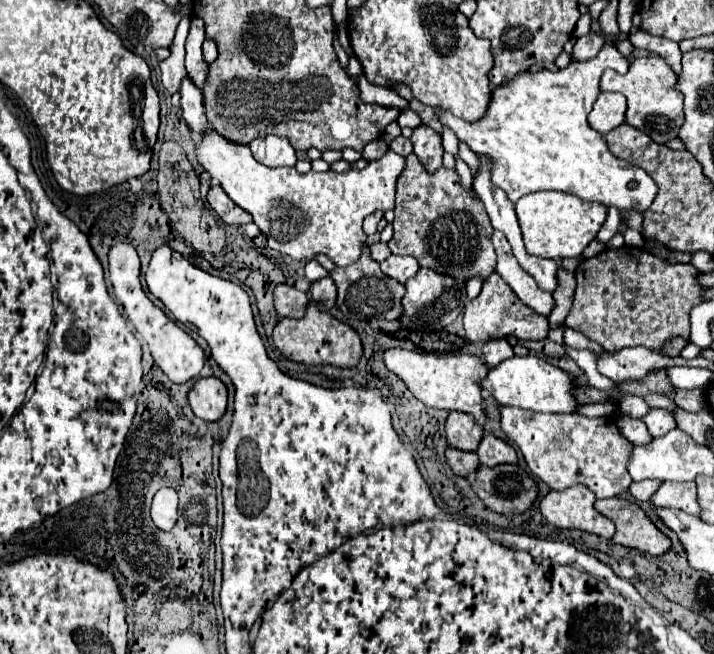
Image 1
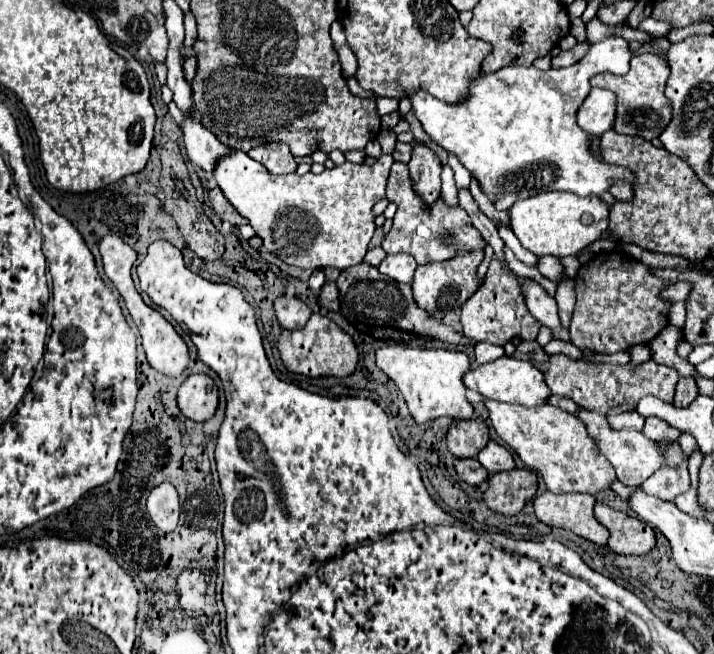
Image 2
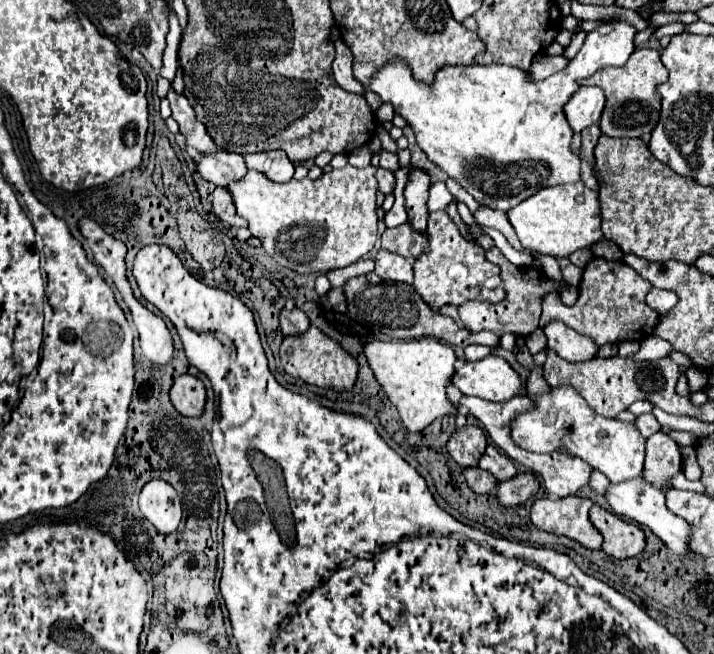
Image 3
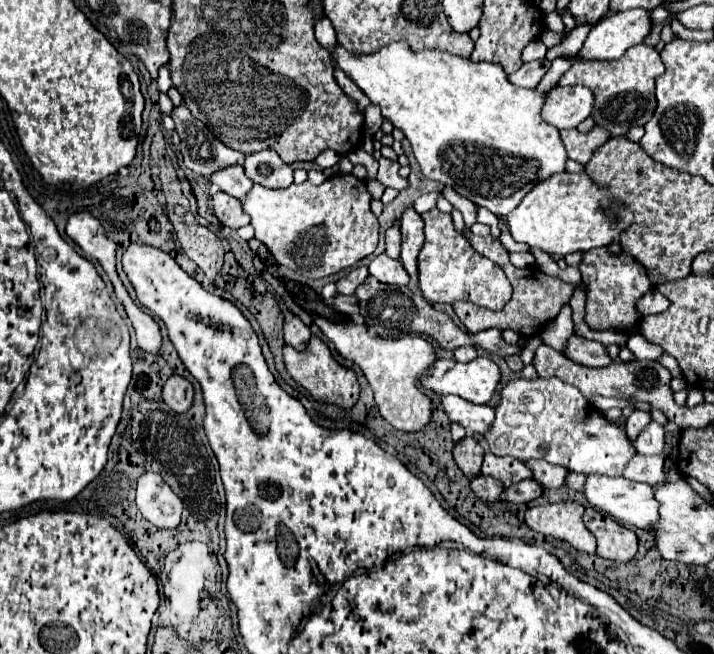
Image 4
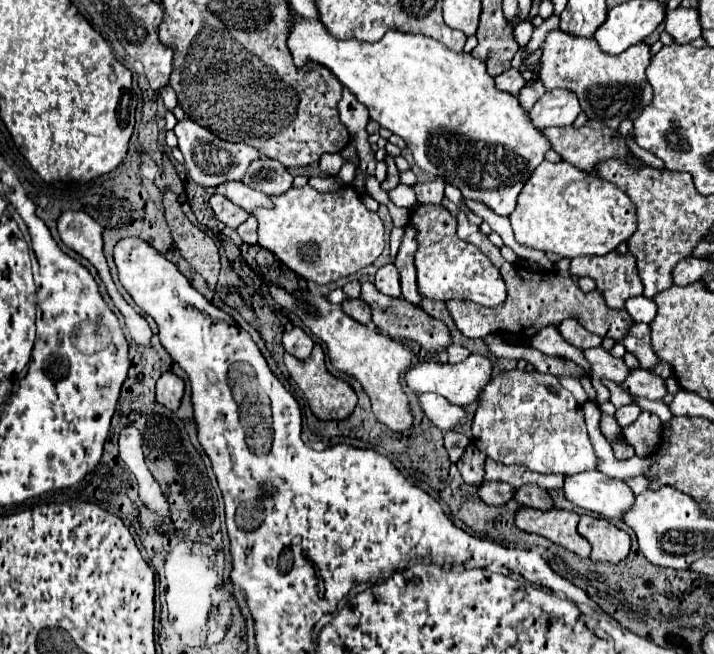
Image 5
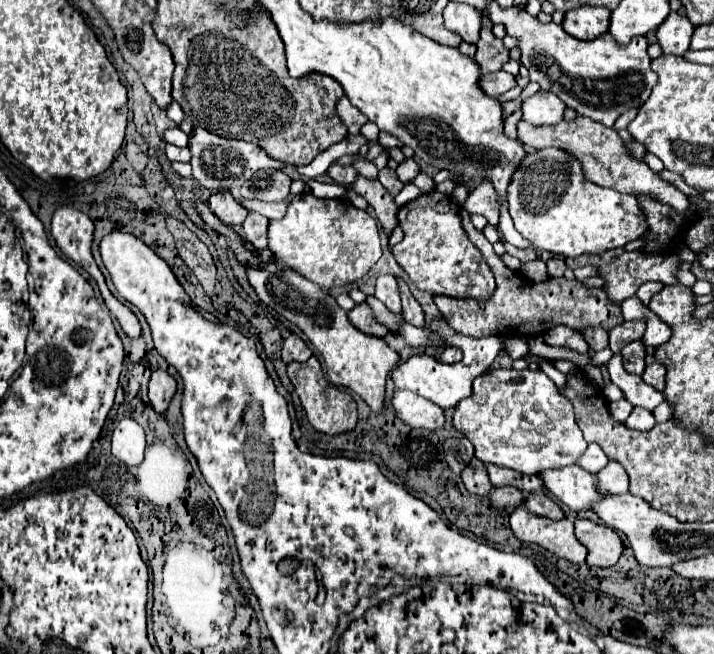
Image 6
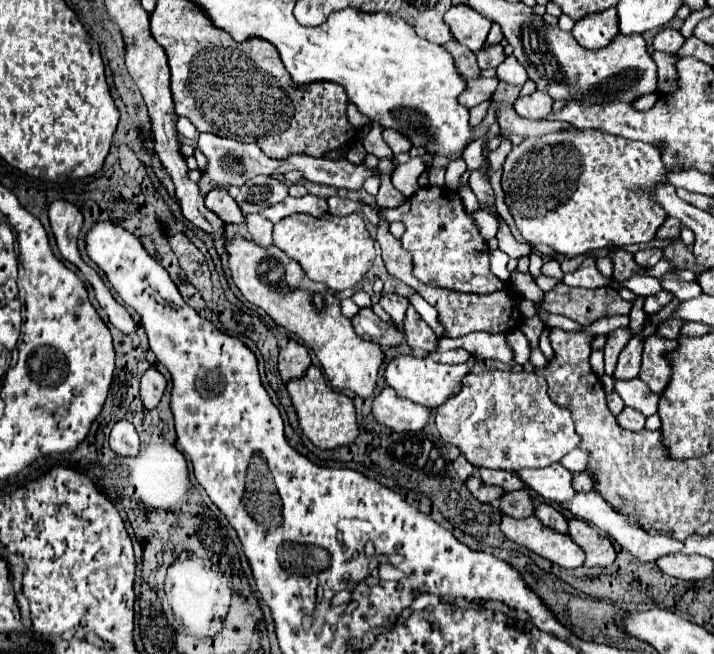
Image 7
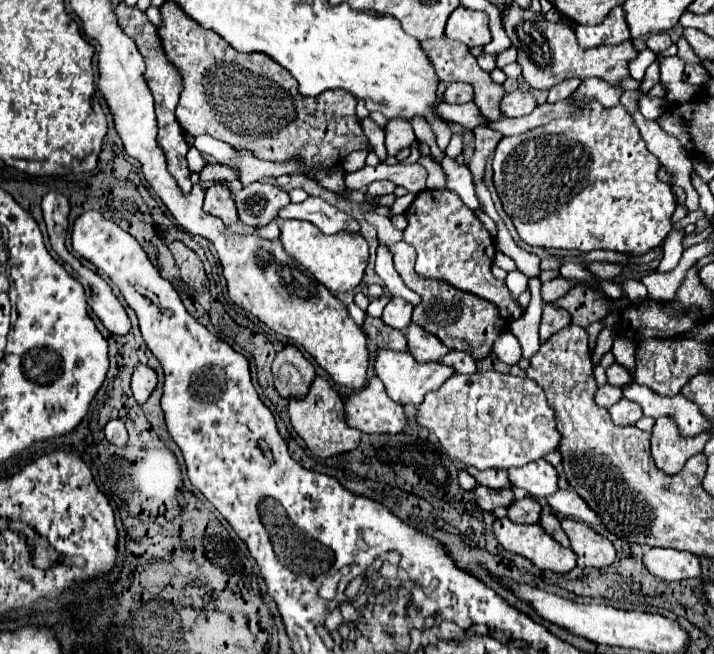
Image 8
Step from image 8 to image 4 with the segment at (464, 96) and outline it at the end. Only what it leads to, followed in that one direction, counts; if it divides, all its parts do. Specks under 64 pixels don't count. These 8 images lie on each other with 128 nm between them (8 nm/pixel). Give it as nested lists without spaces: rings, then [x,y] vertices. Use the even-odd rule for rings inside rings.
[[[534,60],[534,62],[526,62],[522,64],[516,72],[508,74],[508,80],[514,84],[514,86],[520,86],[520,88],[534,88],[540,78],[546,74],[546,70],[550,68],[550,62],[548,60]]]

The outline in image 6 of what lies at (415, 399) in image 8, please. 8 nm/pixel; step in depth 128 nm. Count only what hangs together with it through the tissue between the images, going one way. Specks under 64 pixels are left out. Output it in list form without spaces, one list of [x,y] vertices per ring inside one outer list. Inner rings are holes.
[[[436,318],[430,322],[430,330],[434,334],[438,334],[442,340],[446,340],[450,346],[458,346],[464,352],[464,358],[456,364],[444,364],[440,360],[436,360],[434,356],[428,354],[416,354],[410,356],[406,362],[400,362],[394,370],[392,370],[392,380],[396,384],[396,388],[404,388],[410,392],[416,392],[418,396],[432,400],[434,404],[438,404],[444,410],[454,408],[464,396],[468,396],[472,392],[472,380],[480,374],[484,374],[488,370],[488,366],[494,362],[494,358],[498,356],[498,352],[502,350],[502,338],[500,336],[486,336],[486,338],[470,338],[470,336],[462,336],[458,332],[454,332],[448,322],[444,318]]]

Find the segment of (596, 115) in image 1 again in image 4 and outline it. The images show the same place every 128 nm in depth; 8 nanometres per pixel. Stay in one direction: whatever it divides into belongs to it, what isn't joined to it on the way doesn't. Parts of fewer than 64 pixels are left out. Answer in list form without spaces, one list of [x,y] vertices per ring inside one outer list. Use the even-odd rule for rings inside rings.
[[[556,86],[548,92],[542,106],[544,122],[556,128],[576,128],[592,114],[592,92],[584,86]]]

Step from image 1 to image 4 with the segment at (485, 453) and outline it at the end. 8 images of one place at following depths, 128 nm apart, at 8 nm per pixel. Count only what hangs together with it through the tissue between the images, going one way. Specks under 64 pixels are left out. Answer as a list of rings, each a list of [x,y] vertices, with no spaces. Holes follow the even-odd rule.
[[[486,452],[484,456],[484,464],[482,464],[482,476],[490,476],[490,478],[496,478],[500,482],[504,482],[506,486],[510,484],[516,484],[516,482],[522,482],[526,478],[532,478],[532,472],[530,468],[520,462],[520,460],[512,460],[512,458],[498,458],[498,456],[492,456],[490,452]]]

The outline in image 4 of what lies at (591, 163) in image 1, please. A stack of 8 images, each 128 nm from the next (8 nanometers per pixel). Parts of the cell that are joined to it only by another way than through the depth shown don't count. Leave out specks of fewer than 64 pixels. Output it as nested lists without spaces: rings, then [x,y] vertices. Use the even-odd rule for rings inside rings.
[[[642,8],[612,12],[590,30],[580,54],[594,60],[616,60],[624,56],[628,48],[640,44],[650,30],[650,12]],[[404,40],[390,42],[378,52],[362,56],[354,56],[336,44],[330,50],[330,56],[370,98],[370,102],[380,106],[382,118],[390,120],[394,128],[400,128],[406,134],[426,178],[454,188],[458,194],[470,198],[476,206],[488,208],[496,216],[510,214],[534,184],[564,170],[566,150],[558,130],[544,124],[540,118],[544,94],[528,88],[516,88],[508,82],[508,76],[498,68],[498,64],[472,62],[470,58],[452,56],[444,50],[414,52]]]

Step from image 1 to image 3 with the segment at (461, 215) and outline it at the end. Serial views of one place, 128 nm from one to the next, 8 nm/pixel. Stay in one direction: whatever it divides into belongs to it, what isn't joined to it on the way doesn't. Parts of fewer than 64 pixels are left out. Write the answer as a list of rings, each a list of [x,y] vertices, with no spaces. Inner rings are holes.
[[[378,168],[376,170],[376,180],[378,180],[378,190],[382,194],[392,194],[392,190],[394,190],[394,174],[390,170]],[[402,224],[382,234],[382,248],[414,260],[416,256],[420,256],[420,252],[424,252],[422,248],[428,248],[428,240],[426,240],[426,234],[412,232],[410,224]]]

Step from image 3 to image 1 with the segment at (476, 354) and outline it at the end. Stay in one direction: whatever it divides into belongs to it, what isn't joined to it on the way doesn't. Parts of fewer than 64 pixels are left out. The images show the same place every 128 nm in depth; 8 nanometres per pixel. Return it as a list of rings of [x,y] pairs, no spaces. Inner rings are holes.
[[[492,340],[482,346],[482,356],[484,356],[484,362],[492,368],[492,366],[500,364],[502,360],[514,356],[514,352],[506,340]]]

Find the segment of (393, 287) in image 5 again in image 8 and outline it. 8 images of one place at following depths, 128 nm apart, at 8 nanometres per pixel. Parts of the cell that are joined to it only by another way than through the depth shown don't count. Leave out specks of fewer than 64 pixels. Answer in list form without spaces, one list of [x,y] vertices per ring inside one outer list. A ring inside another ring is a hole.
[[[392,298],[392,302],[388,302],[388,306],[384,308],[380,320],[384,320],[384,324],[390,328],[404,330],[410,324],[410,318],[412,318],[412,304],[406,302],[404,298]]]

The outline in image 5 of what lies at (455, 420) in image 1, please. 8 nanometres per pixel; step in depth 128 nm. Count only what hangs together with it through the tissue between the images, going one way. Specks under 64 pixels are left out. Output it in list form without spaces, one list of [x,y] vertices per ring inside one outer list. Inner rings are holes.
[[[470,444],[462,460],[456,464],[466,484],[478,488],[484,482],[484,460],[486,460],[484,452],[480,452],[474,444]]]

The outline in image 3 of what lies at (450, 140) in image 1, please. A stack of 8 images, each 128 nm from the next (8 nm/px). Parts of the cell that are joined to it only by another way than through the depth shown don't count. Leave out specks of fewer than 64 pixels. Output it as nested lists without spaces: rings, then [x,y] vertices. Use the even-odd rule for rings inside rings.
[[[452,178],[446,182],[446,186],[448,186],[450,194],[452,194],[452,196],[454,196],[458,202],[464,202],[464,204],[468,206],[468,210],[470,210],[472,214],[474,214],[474,212],[480,208],[480,204],[478,204],[478,202],[476,202],[476,200],[474,200],[474,198],[472,198],[472,196],[470,196],[470,194],[468,194],[468,192],[466,192],[466,190],[464,190],[460,184],[458,184],[458,182],[454,182]]]

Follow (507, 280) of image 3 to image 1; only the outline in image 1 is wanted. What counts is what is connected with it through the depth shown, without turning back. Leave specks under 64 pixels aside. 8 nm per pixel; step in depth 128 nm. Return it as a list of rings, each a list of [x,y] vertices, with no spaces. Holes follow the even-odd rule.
[[[492,272],[482,286],[482,292],[466,304],[464,308],[464,330],[470,342],[488,342],[506,336],[516,336],[520,340],[544,340],[548,336],[548,318],[536,316],[532,308],[520,304],[512,288],[500,278],[498,272]]]

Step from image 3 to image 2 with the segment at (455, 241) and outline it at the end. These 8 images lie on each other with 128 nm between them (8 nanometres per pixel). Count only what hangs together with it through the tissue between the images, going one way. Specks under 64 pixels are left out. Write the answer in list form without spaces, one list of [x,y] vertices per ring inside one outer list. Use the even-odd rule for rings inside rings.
[[[458,250],[452,260],[418,266],[412,280],[412,290],[418,306],[436,318],[442,318],[446,312],[460,308],[484,284],[484,278],[478,278],[478,266],[482,264],[482,260],[484,260],[482,250],[470,250],[470,252]]]

